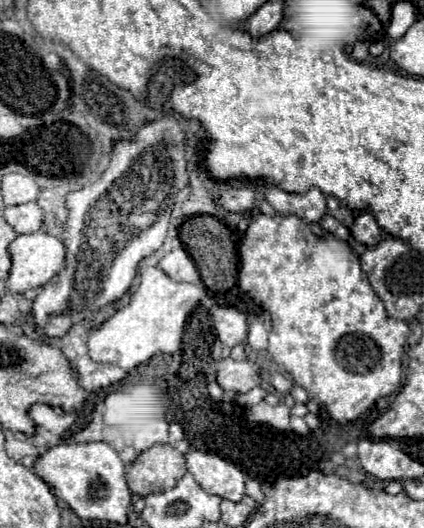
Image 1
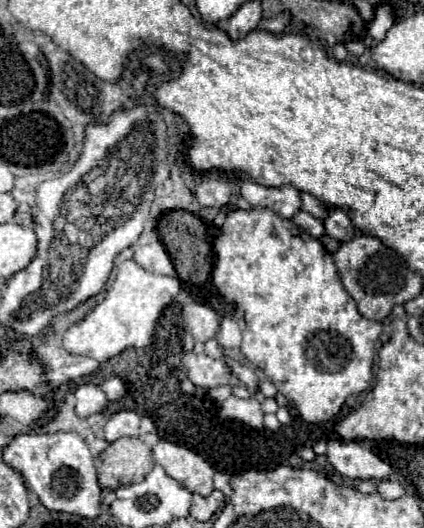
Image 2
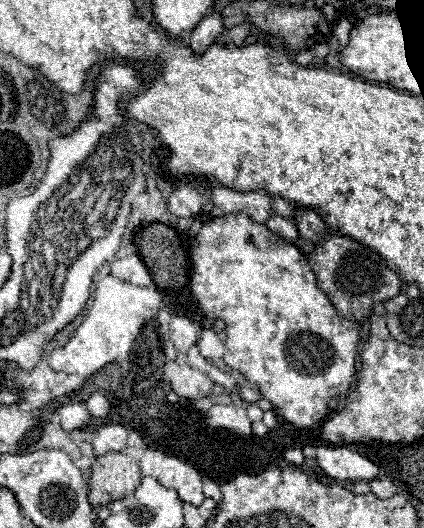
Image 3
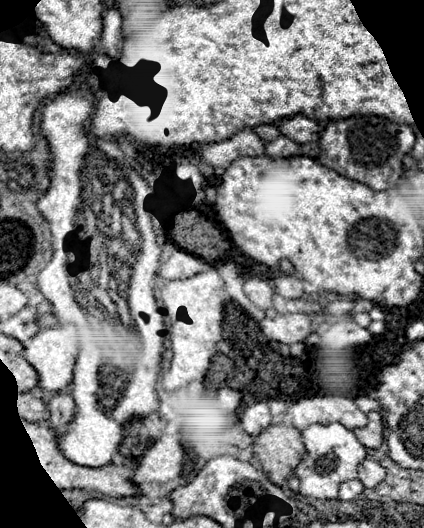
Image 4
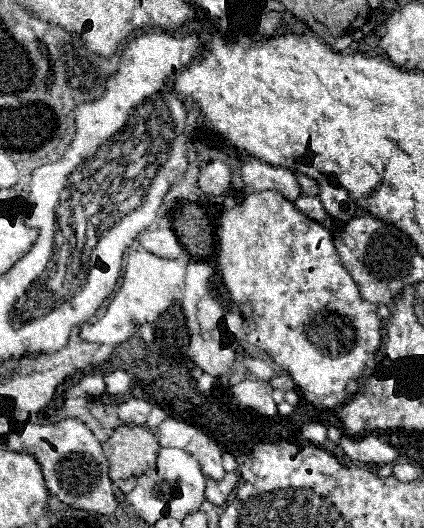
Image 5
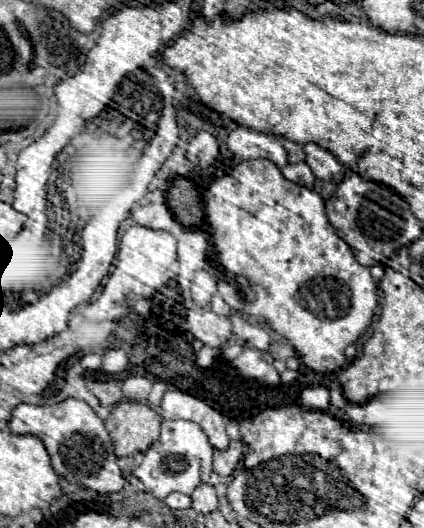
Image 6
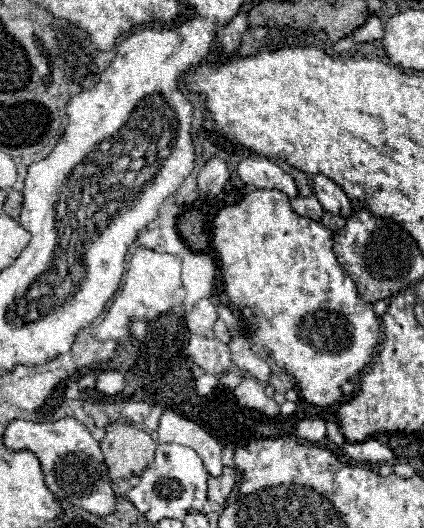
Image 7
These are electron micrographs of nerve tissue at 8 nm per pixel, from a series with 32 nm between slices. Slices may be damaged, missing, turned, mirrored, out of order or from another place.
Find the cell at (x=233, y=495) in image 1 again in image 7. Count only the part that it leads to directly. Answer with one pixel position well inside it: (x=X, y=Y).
(x=173, y=429)

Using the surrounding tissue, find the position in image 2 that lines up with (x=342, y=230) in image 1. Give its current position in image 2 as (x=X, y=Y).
(x=318, y=229)

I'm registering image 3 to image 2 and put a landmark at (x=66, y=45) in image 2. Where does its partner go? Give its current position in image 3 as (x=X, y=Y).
(x=30, y=65)

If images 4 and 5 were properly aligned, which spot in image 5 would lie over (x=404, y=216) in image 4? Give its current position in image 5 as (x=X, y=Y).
(x=372, y=335)

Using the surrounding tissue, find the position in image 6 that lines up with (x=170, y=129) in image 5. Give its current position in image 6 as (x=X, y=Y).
(x=156, y=104)

